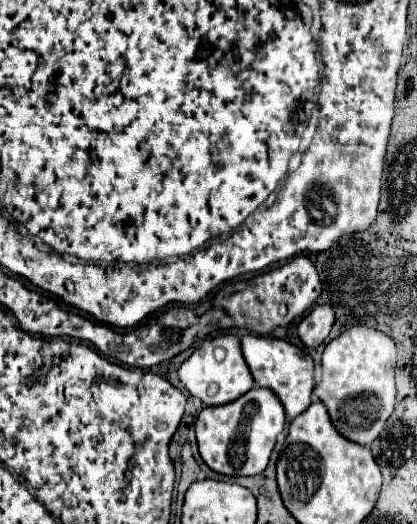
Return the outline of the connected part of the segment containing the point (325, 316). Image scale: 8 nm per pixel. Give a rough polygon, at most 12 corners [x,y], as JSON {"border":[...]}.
{"border":[[315,306],[299,324],[307,348],[323,344],[335,318],[331,306]]}

